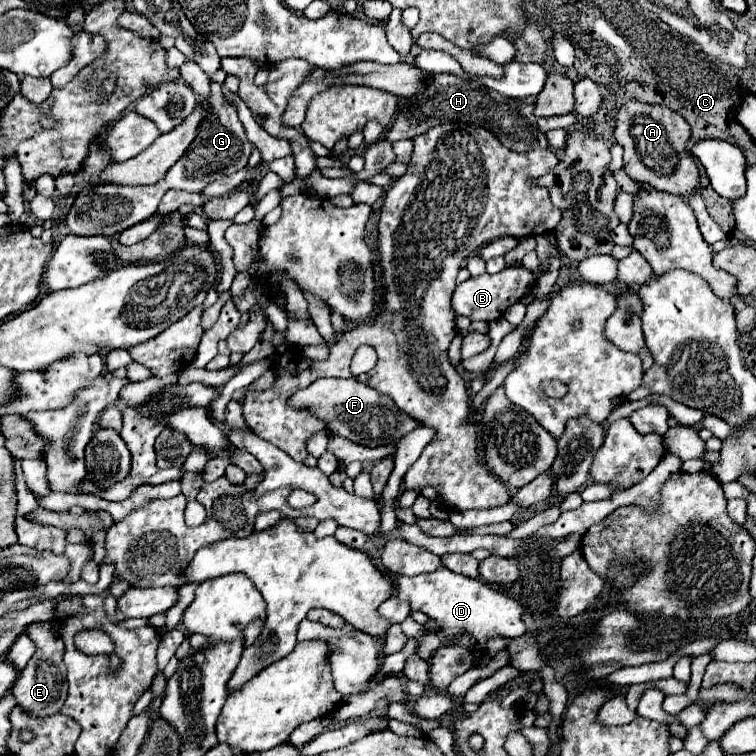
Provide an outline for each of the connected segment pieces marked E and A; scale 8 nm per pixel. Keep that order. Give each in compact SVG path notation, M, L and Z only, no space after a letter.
M41 622L39 628L35 628L35 624L31 624L27 628L27 636L31 636L31 640L37 644L37 652L29 660L29 664L21 670L19 678L15 680L13 696L15 696L17 706L23 708L23 712L27 712L29 716L33 716L33 718L53 716L61 710L61 706L67 698L67 676L65 676L67 670L63 664L65 646L51 622Z
M631 98L623 102L615 118L615 140L625 148L625 172L637 182L651 184L655 190L675 196L689 196L699 188L699 170L687 148L689 134L685 118L663 104L647 104Z

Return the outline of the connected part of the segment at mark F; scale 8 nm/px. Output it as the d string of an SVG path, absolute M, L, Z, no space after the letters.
M319 378L303 390L293 392L287 400L289 406L307 410L321 422L325 422L327 432L331 436L341 436L361 446L377 448L377 446L393 446L401 436L411 432L417 422L411 420L405 412L395 408L389 396L375 392L373 388L357 382L355 378L341 380L341 378Z

